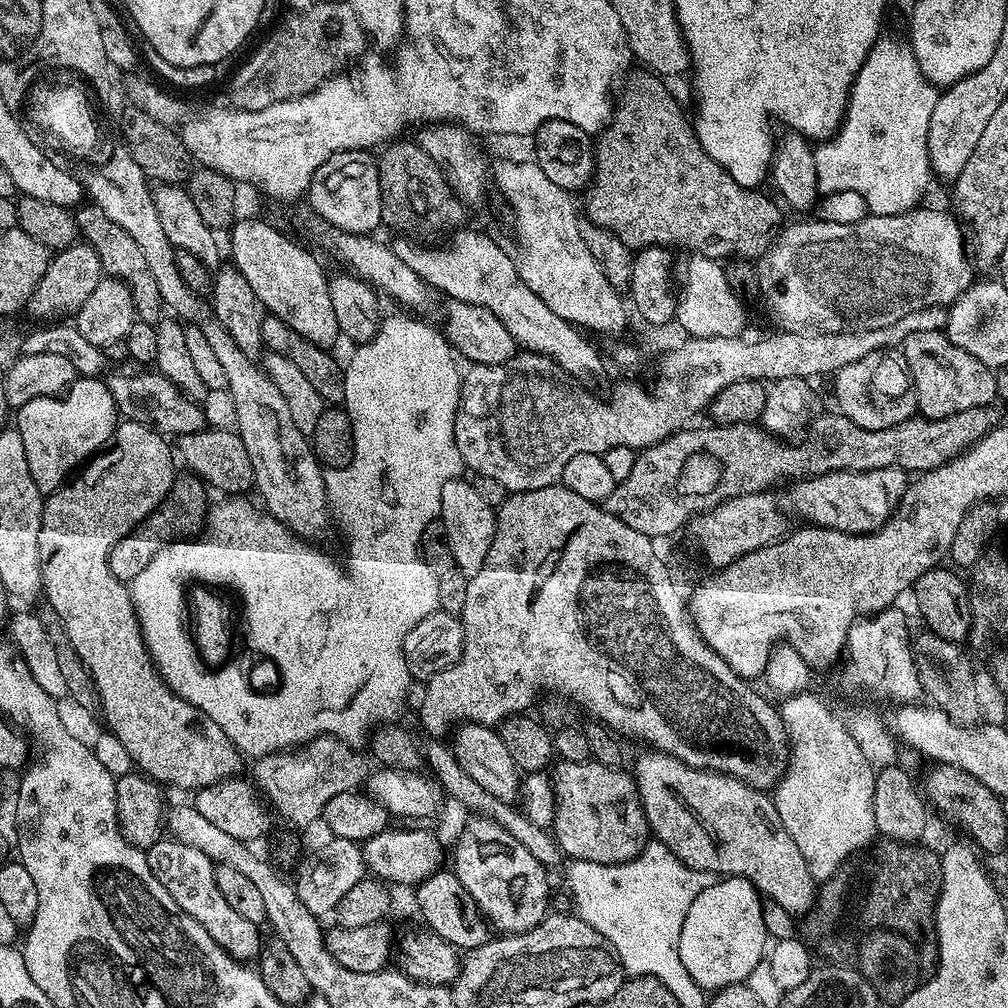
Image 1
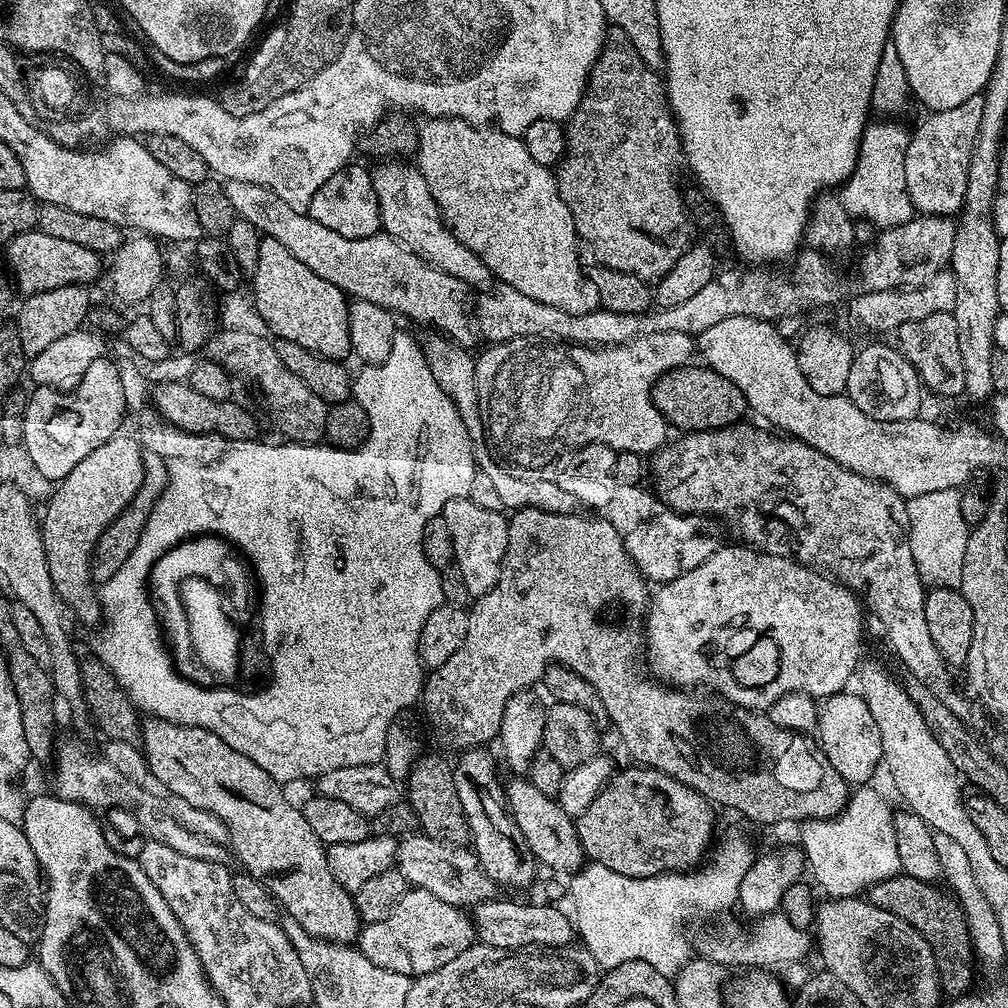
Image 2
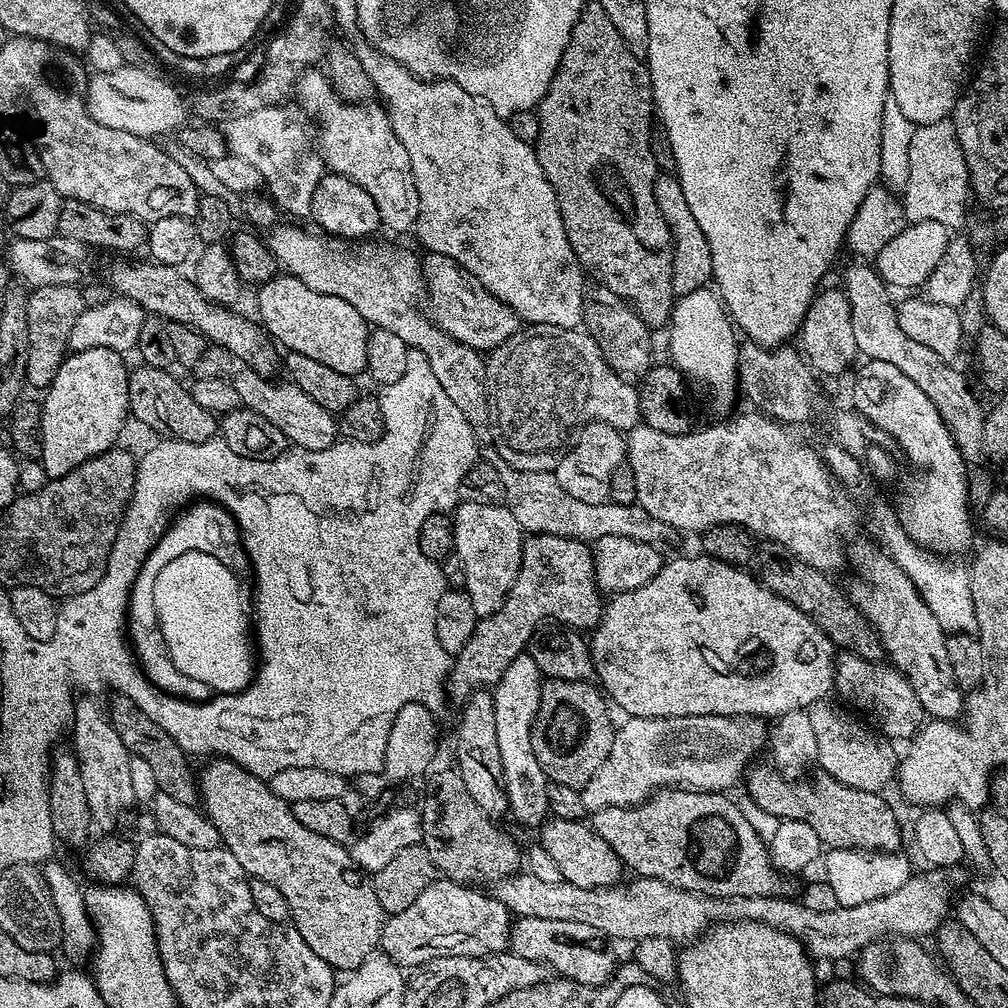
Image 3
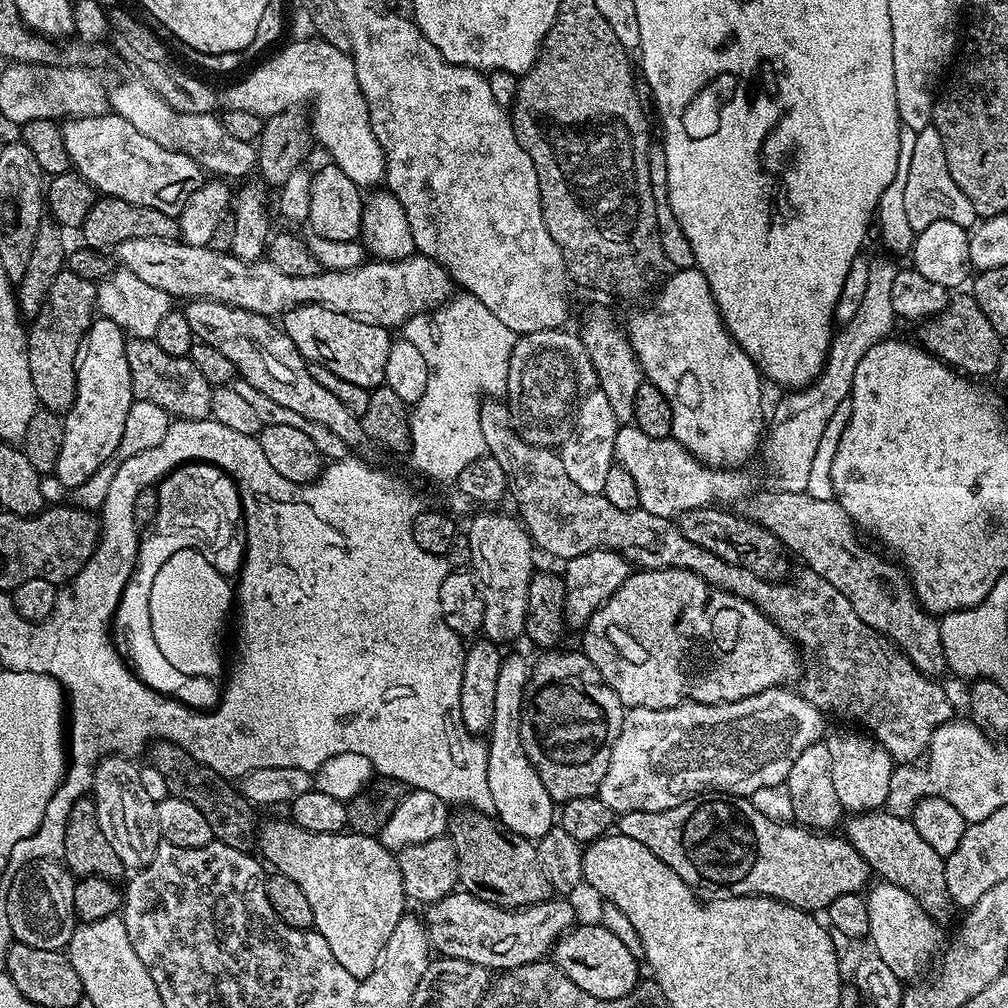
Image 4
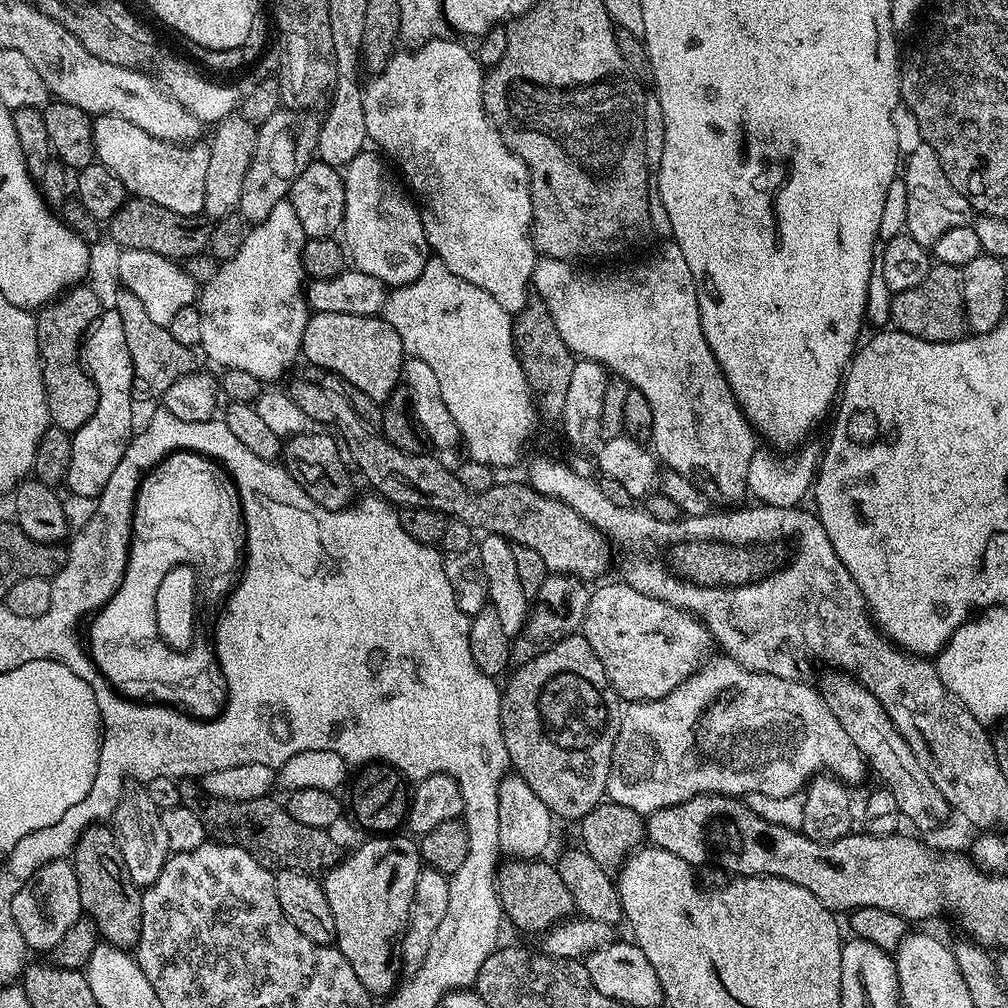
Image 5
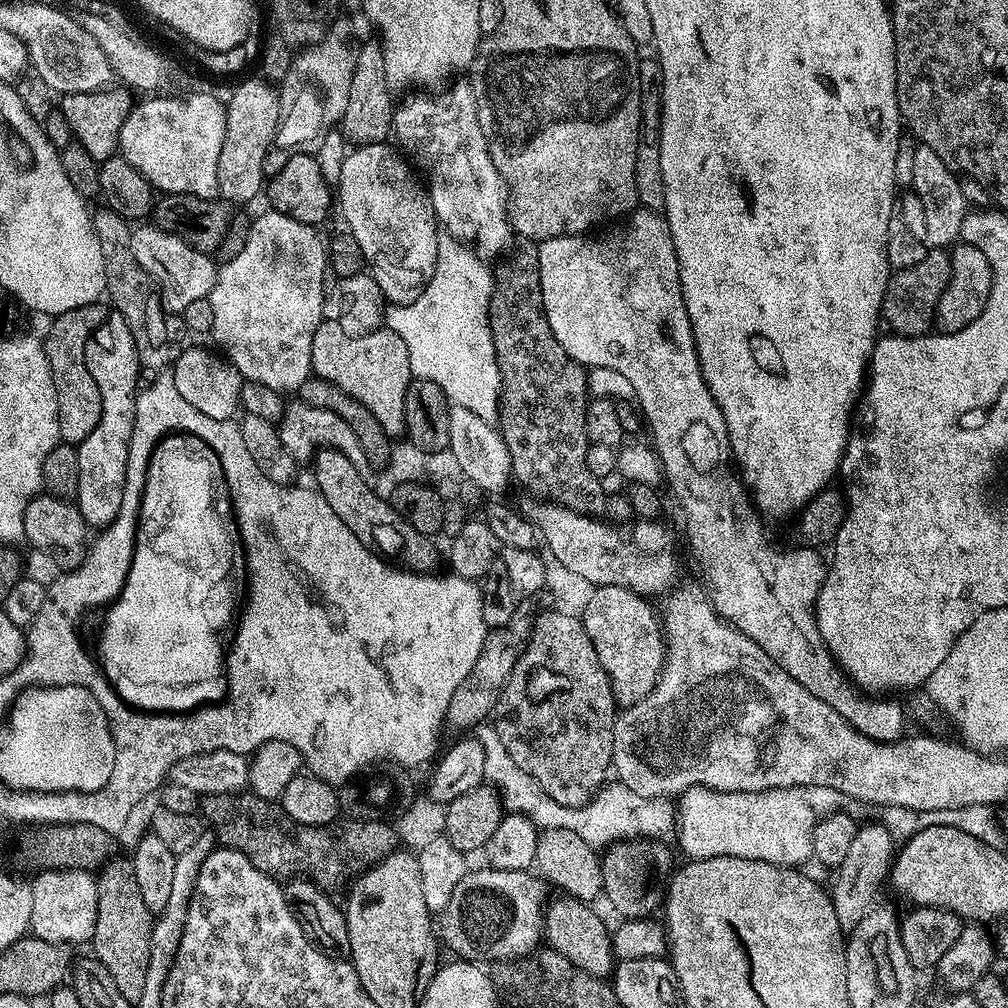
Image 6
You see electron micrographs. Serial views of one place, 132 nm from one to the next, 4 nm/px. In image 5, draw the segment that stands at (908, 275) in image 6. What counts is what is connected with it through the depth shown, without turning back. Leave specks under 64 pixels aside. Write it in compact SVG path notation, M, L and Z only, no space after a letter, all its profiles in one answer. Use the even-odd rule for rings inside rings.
M933 263L932 269L918 286L893 295L890 324L897 333L919 340L950 342L961 339L966 332L961 269L954 265Z

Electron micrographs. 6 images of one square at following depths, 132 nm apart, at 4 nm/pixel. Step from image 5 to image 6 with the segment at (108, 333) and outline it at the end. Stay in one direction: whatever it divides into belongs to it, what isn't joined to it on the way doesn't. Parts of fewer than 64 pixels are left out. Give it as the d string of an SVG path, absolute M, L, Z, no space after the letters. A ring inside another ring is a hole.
M119 314L105 315L102 326L98 326L86 342L86 366L98 386L98 394L102 394L102 418L98 418L98 426L94 426L90 438L83 440L76 448L78 490L74 503L89 529L103 530L107 524L114 522L122 506L122 486L126 486L126 454L130 450L130 434L134 434L136 394L142 375L140 359L134 350L134 334L130 334L126 318Z

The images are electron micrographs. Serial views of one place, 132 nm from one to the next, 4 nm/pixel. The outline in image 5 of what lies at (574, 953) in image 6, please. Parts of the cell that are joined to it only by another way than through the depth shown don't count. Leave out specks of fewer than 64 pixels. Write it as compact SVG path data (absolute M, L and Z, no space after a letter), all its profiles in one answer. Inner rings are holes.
M508 858L499 865L496 874L496 895L500 898L507 923L524 932L543 934L553 924L569 919L574 912L572 895L566 890L566 882L562 882L559 867L546 861L544 858Z

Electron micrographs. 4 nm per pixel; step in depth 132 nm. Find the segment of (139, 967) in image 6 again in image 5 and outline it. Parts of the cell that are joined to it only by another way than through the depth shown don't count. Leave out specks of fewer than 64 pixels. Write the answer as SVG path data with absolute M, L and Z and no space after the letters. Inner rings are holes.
M107 823L92 824L78 838L70 863L78 878L80 907L98 926L101 937L114 947L135 949L142 922L142 892L130 878L116 834Z

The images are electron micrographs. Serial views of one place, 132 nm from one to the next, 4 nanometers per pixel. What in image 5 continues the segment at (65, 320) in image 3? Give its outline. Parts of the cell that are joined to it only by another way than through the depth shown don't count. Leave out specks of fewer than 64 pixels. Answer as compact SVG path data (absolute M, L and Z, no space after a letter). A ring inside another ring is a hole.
M73 286L35 313L48 419L69 434L86 426L94 410L98 410L98 390L82 363L82 345L88 328L101 311L93 290L87 286Z

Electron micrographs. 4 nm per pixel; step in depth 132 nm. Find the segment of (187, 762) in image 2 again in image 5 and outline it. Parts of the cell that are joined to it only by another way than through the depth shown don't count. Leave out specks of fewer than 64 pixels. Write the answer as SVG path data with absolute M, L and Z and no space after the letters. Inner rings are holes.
M373 835L322 876L326 902L330 902L330 911L334 914L335 947L340 949L346 962L354 966L358 982L376 998L387 997L397 987L394 957L398 941L408 927L410 906L422 867L417 841L411 835L400 835Z

